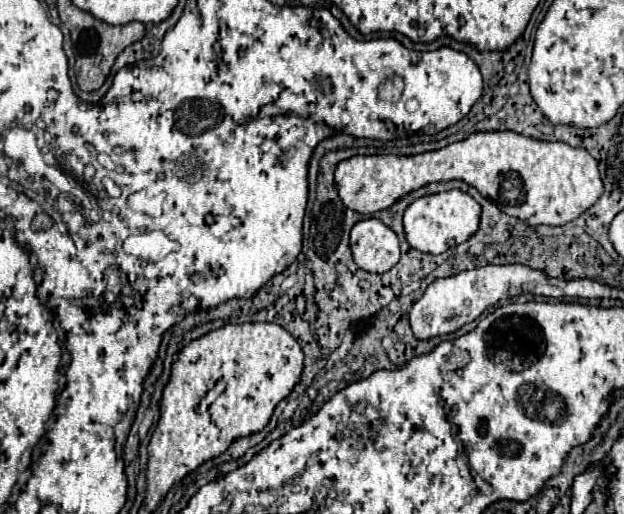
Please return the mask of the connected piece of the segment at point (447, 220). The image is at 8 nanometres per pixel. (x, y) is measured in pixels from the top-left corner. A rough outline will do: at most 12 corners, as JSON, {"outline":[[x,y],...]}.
{"outline":[[453,189],[403,213],[411,247],[439,255],[479,229],[479,203]]}

